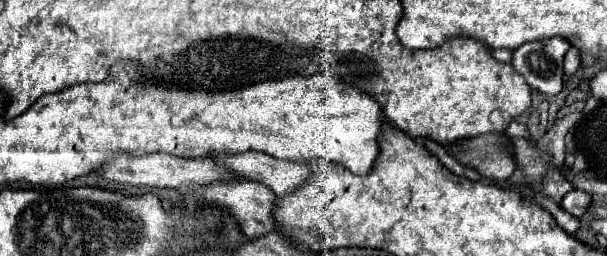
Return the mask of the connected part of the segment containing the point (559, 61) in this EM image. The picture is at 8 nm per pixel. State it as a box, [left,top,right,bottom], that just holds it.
[511,37,569,95]

